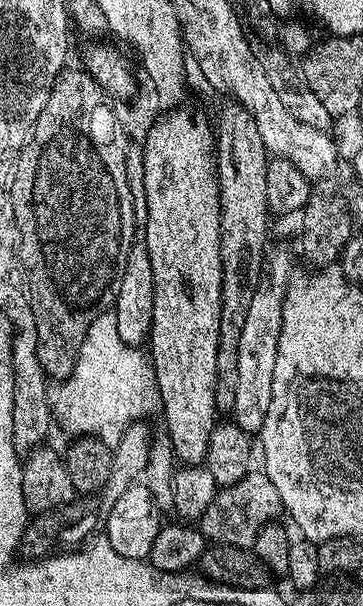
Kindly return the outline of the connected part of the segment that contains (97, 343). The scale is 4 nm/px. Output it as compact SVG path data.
M111 311L93 319L75 360L75 369L62 385L63 390L53 397L53 417L58 428L60 425L72 438L100 437L108 443L118 442L132 421L147 419L159 405L159 388L150 356L142 348L126 345L120 339Z

